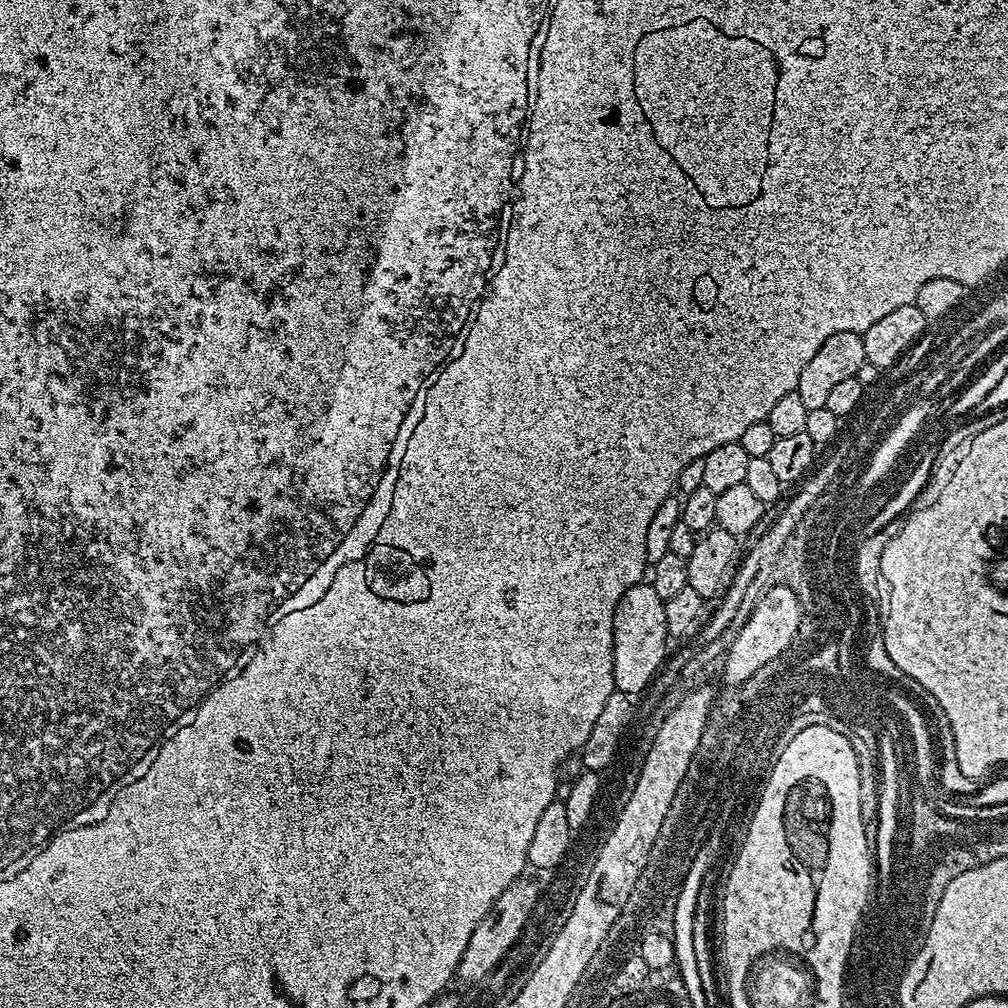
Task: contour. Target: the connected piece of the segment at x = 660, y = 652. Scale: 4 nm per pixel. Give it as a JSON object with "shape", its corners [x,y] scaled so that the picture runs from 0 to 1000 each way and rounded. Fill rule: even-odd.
{"shape":[[[636,577],[625,581],[609,605],[609,677],[611,686],[632,688],[651,671],[659,659],[665,636],[661,625],[659,596],[649,589],[646,578]]]}

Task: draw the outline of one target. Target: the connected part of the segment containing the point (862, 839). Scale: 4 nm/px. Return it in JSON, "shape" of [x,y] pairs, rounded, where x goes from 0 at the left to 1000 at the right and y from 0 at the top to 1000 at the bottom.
{"shape":[[[806,719],[796,728],[788,728],[788,734],[776,743],[770,751],[762,773],[753,783],[753,791],[749,802],[746,804],[742,822],[736,830],[734,846],[722,865],[722,874],[718,877],[718,914],[714,917],[714,937],[716,942],[759,942],[759,941],[789,941],[797,945],[806,960],[809,960],[810,968],[813,968],[813,988],[832,988],[834,960],[837,957],[838,944],[841,942],[844,933],[846,917],[853,902],[857,900],[858,889],[861,883],[861,852],[866,848],[866,842],[859,835],[859,823],[855,823],[855,800],[853,799],[853,765],[851,764],[851,752],[844,733],[825,724],[822,720]]]}

